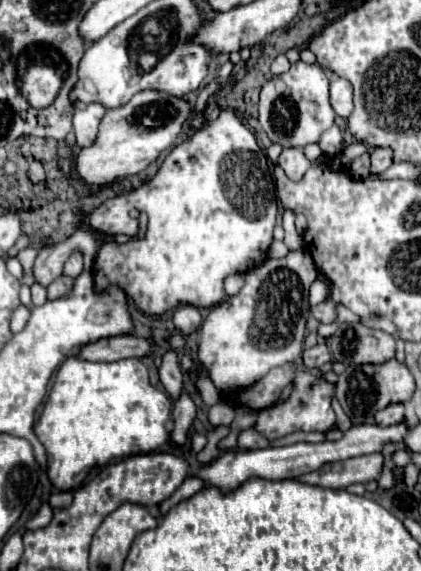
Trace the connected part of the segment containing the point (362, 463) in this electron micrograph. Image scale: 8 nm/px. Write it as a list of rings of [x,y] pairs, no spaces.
[[[366,454],[358,458],[348,458],[344,462],[336,464],[326,464],[320,470],[308,472],[298,476],[298,482],[320,486],[320,488],[346,488],[348,484],[356,482],[370,482],[376,480],[382,472],[382,454]]]

